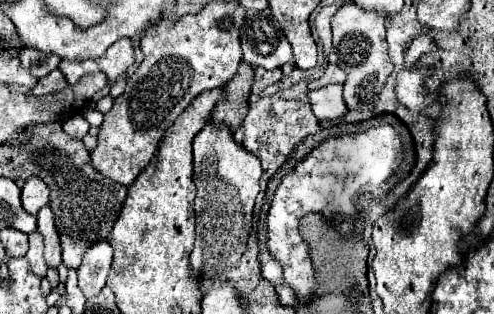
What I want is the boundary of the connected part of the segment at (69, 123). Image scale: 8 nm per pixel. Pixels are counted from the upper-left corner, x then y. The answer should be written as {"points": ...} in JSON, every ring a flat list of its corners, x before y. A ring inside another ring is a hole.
{"points":[[74,114,72,118,68,118,64,122,64,132,74,138,84,138,88,134,88,128,90,128,90,124,84,120,82,114]]}

